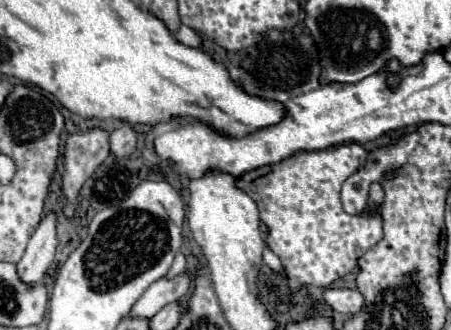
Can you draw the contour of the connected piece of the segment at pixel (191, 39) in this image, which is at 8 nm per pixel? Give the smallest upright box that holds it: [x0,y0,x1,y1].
[175,25,201,49]

